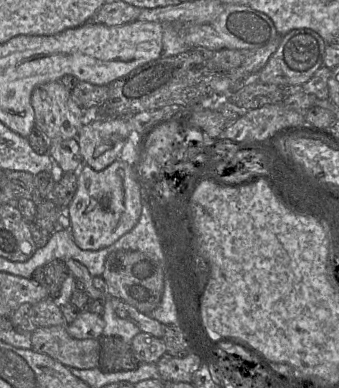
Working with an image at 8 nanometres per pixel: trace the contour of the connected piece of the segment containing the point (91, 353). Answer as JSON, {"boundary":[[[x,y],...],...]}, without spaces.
{"boundary":[[[65,325],[38,327],[31,333],[31,349],[49,355],[68,368],[92,369],[98,367],[100,339],[75,339],[68,334]]]}

